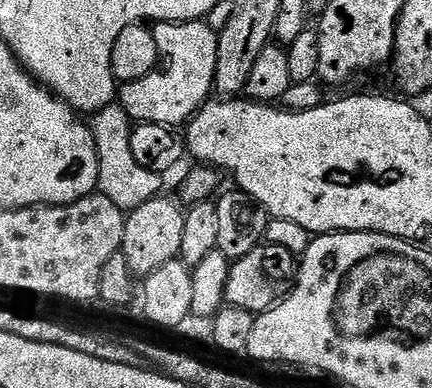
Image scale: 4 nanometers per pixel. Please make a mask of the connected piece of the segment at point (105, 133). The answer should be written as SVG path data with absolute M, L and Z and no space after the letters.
M118 102L106 104L101 111L90 117L89 123L93 142L97 146L98 191L105 198L117 202L119 208L130 210L155 199L164 191L164 177L153 170L145 170L145 166L140 166L137 158L133 158L133 146L131 145L133 121L131 115L123 109L122 104Z

